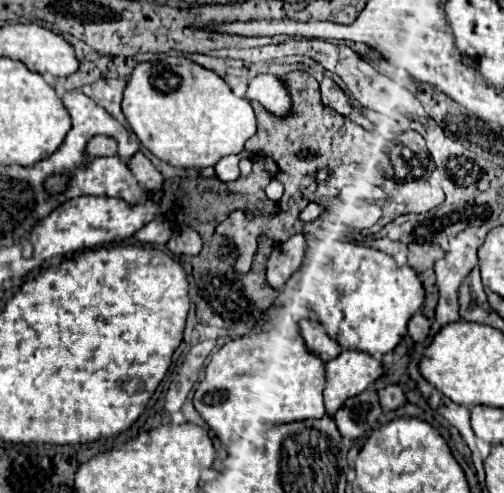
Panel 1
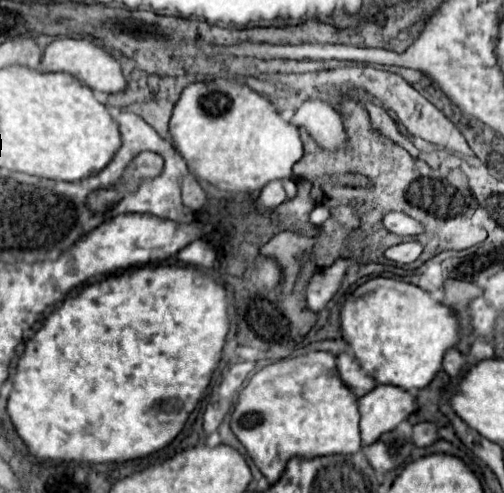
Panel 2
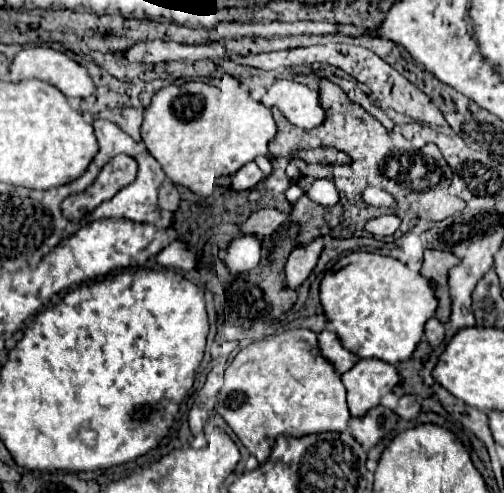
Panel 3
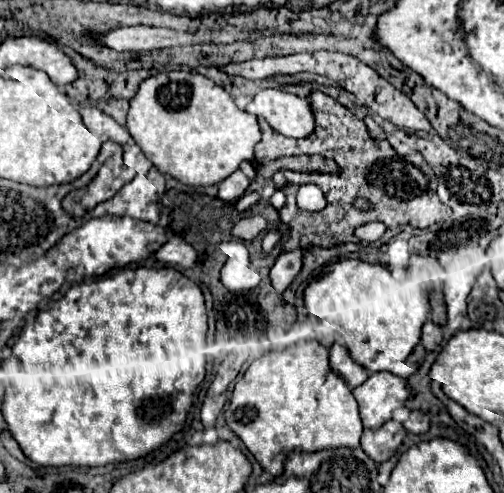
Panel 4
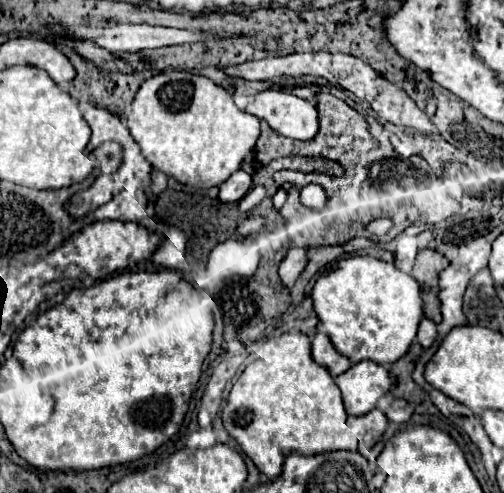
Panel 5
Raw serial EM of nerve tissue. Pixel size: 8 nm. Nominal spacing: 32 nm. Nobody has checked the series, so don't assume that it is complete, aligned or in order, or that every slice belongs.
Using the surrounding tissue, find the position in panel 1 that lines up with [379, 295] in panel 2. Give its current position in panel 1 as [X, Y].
[339, 261]

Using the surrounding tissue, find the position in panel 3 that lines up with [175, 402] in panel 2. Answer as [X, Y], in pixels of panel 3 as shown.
[161, 405]

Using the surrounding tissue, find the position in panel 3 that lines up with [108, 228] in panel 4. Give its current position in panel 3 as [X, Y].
[107, 232]

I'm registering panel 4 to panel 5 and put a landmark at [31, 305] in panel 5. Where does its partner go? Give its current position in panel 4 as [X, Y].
[29, 303]

